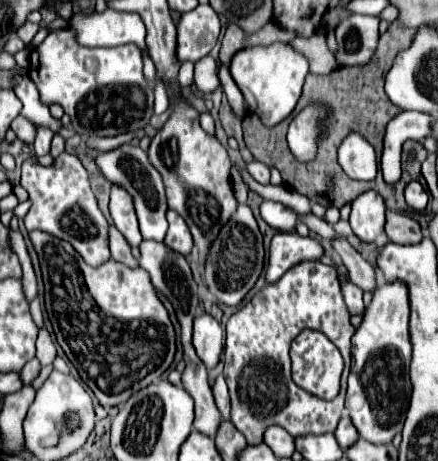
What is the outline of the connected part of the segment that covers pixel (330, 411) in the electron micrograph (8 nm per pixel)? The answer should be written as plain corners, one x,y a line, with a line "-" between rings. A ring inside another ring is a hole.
301,261
299,265
291,267
277,283
267,285
261,289
245,307
241,307
237,313
231,315
227,321
227,339
225,339
225,379
231,393
231,421
241,431
251,445
263,443
265,429
271,425
279,425
285,431
289,431
293,437
305,437
305,435
321,435
321,433
333,433
345,408
345,396
347,391
347,379
351,371
351,335
355,333
355,327
349,323
349,311
345,309
341,287
337,281
335,267
327,267
319,261
-
307,327
315,327
326,335
335,345
344,359
344,370
340,381
340,392
333,401
323,401
317,395
311,395
309,391
295,385
291,377
291,359
289,349
291,341

